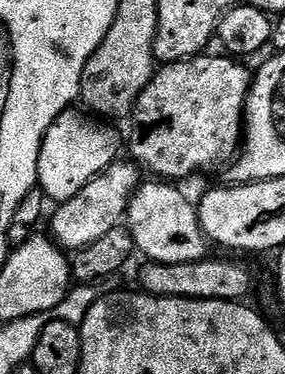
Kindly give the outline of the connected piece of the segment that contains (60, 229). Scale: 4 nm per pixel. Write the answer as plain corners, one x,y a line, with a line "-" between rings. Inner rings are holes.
115,162
106,172
101,172
75,198
64,201
53,216
52,239
66,250
80,250
91,246
91,242
103,238
103,234
122,227
129,210
129,199
143,180
143,172
136,163
-
142,176
142,177
141,177
-
73,248
73,249
72,249

